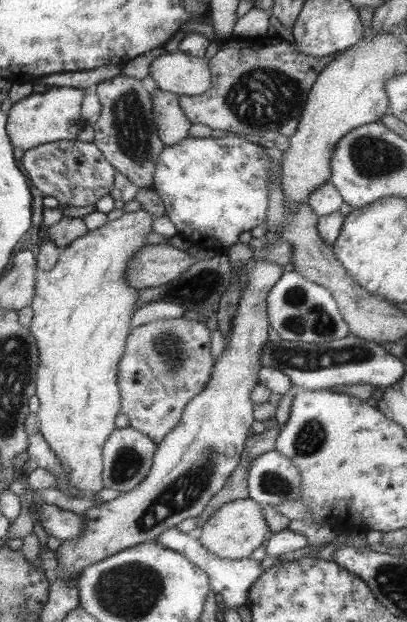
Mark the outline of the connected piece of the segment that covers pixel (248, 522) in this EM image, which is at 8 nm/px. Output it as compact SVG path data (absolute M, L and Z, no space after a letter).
M249 497L223 504L203 522L202 528L199 528L199 538L197 538L199 543L209 553L221 558L231 560L249 558L251 552L263 544L263 540L267 538L267 532L270 532L261 508L260 503L253 502Z

